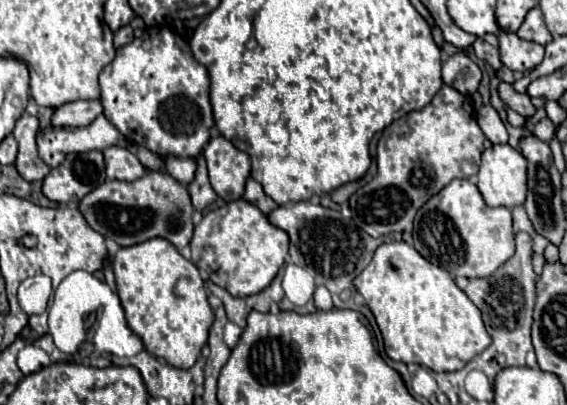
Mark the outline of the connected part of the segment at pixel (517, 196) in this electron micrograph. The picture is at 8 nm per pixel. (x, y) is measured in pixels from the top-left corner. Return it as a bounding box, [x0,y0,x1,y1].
[478,144,526,206]

